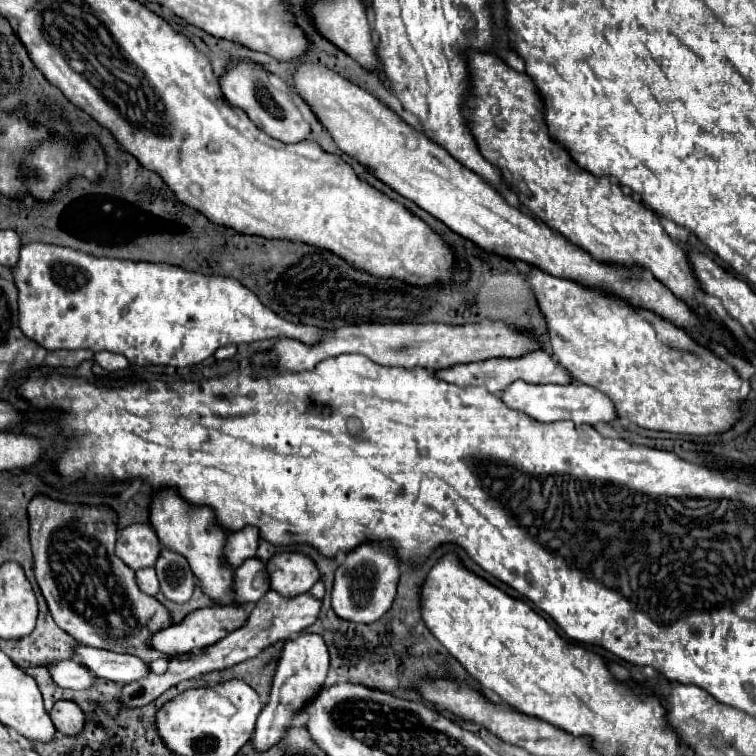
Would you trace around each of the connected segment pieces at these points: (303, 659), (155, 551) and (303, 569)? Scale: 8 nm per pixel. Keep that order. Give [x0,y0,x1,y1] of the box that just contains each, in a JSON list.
[[254,634,328,750],[116,524,160,570],[266,550,320,596]]

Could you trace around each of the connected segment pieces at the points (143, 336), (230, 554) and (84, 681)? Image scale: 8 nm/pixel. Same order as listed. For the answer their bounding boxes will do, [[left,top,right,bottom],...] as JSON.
[[12,244,320,366],[224,526,260,568],[48,660,98,690]]

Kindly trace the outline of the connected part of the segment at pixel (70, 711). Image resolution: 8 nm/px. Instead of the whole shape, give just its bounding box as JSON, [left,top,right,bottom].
[50,700,86,736]

